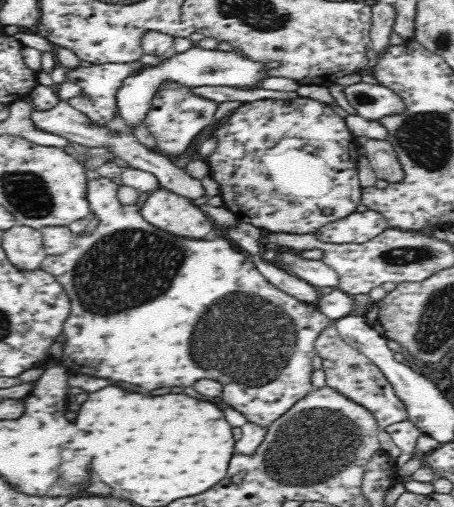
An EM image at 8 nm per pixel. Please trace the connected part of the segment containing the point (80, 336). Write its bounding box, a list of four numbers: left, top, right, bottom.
[41,177,331,430]

